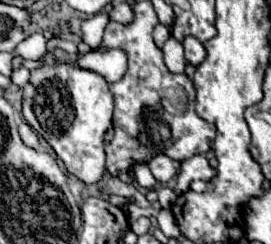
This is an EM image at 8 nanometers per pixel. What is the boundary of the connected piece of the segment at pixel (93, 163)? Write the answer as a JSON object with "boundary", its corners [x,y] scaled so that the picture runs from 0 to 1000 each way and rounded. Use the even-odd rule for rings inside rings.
{"boundary":[[[185,258],[125,283],[81,373],[81,455],[103,512],[177,578],[258,717],[317,758],[362,750],[391,701],[384,553],[413,512],[421,455],[391,324],[258,258]]]}

